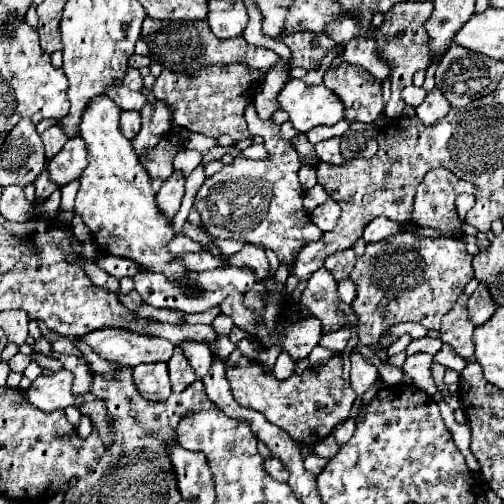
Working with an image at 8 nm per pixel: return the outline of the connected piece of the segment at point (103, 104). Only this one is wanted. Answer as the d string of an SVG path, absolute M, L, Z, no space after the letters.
M107 96L95 98L87 106L81 122L81 138L87 144L87 168L81 176L81 186L75 200L75 214L83 218L93 234L101 254L113 254L133 260L141 270L161 272L171 282L177 282L187 296L199 294L199 288L187 280L189 270L185 264L167 250L167 244L175 238L173 222L161 214L155 190L151 188L151 178L141 166L131 142L123 138L119 130L119 106Z

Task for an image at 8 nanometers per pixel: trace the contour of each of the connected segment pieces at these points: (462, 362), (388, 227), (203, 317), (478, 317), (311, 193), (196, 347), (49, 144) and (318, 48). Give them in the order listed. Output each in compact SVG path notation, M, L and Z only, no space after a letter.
M443 344L443 350L439 350L439 354L435 354L435 362L443 364L445 368L457 370L457 372L461 372L467 366L467 360L461 358L459 354L455 354L455 350L451 350L451 346L447 346L447 344Z
M375 218L371 222L371 226L367 226L367 230L363 232L363 238L365 238L365 242L379 242L379 240L385 240L399 232L401 232L399 222L391 222L387 218Z
M209 308L205 312L199 312L199 314L187 314L185 316L185 324L209 324L219 316L219 308Z
M481 282L481 284L477 286L477 290L475 290L475 292L471 294L471 298L469 298L469 314L471 314L471 320L479 326L479 324L487 322L487 320L493 316L495 308L497 308L497 304L493 302L493 298L491 298L491 294L489 294L487 284Z
M315 184L311 190L305 192L305 210L311 214L311 212L313 212L319 204L323 204L327 198L329 198L329 196L325 194L323 186Z
M183 340L179 346L181 346L183 354L187 356L191 368L195 370L197 378L203 378L211 366L211 362L213 362L211 350L203 342L195 342L195 340Z
M51 126L49 130L45 130L41 134L43 138L43 144L45 144L45 152L47 152L47 158L51 160L67 142L67 136L63 134L63 130L59 130L59 126Z
M297 32L275 38L279 42L285 42L291 48L291 62L289 66L301 66L305 70L311 70L317 60L323 60L327 50L335 46L335 42L325 34L313 34L313 32Z

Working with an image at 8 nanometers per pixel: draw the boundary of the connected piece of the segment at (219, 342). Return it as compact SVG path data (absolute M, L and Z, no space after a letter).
M218 335L215 341L215 348L217 351L217 355L225 360L229 357L229 355L235 350L236 344L233 344L228 336Z

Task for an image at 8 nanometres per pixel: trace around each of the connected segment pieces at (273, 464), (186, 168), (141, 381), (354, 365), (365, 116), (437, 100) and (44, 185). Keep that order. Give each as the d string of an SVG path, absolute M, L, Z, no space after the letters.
M277 458L265 460L265 466L267 466L267 472L269 472L275 480L279 480L279 482L287 482L287 480L289 480L289 472L285 470L285 466L283 466L281 460L277 460Z
M183 150L175 156L173 162L177 170L183 170L185 176L189 176L201 164L201 160L203 160L203 154L199 150Z
M165 362L139 364L133 368L133 382L139 394L151 402L167 400L171 396L171 384Z
M353 352L349 360L351 360L351 386L361 396L375 384L377 368L373 364L367 364L359 352Z
M353 64L331 66L325 72L323 84L339 94L345 104L345 118L373 122L385 108L381 80L373 78L365 68Z
M433 88L431 92L427 92L425 100L417 106L417 118L423 124L433 124L441 118L447 116L447 112L451 110L451 104L447 102L447 98L443 96L443 92L439 88Z
M45 170L45 172L35 180L35 202L39 202L39 200L47 200L47 198L51 196L51 192L55 192L55 190L57 190L57 186L49 182L49 178L47 178L47 170Z

